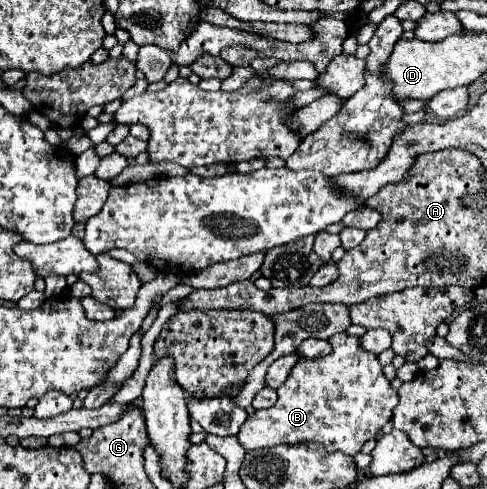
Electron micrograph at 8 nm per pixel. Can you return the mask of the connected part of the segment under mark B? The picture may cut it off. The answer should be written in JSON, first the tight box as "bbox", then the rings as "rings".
{"bbox":[238,333,398,455],"rings":[[[338,333],[328,339],[332,345],[332,353],[320,359],[300,359],[296,367],[292,367],[292,375],[284,381],[284,385],[276,391],[278,401],[270,409],[260,409],[250,415],[244,423],[244,429],[238,433],[238,441],[246,451],[274,447],[274,445],[294,445],[302,441],[314,441],[326,445],[326,451],[342,451],[346,455],[356,455],[368,439],[392,419],[392,409],[398,405],[398,393],[390,385],[390,381],[382,373],[382,365],[378,363],[378,355],[368,353],[360,347],[360,337],[350,337],[346,333]]]}

